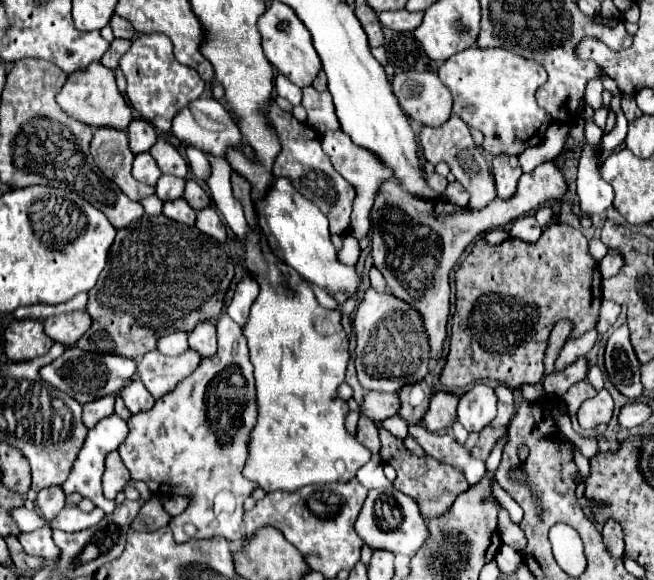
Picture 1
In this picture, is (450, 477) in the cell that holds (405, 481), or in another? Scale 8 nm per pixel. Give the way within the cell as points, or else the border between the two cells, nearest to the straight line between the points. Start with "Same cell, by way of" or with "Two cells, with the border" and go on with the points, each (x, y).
Same cell, by way of (423, 491)

